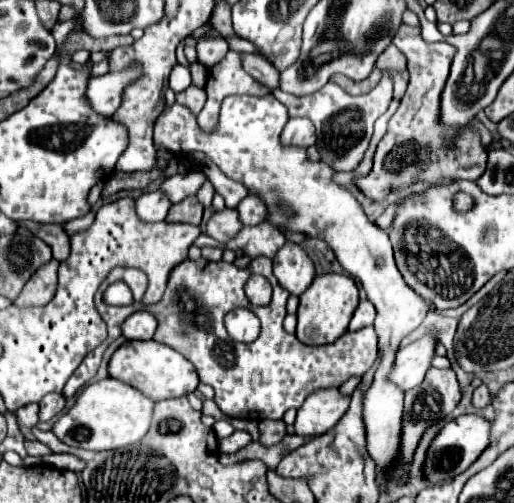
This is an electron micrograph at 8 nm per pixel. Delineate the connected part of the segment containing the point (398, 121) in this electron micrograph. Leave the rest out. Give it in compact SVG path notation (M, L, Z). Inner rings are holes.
M405 24L395 34L393 44L407 56L411 80L397 112L389 120L387 134L377 146L373 170L365 178L359 178L357 186L371 200L381 200L393 188L409 186L419 180L427 184L453 182L461 178L477 180L487 166L487 148L481 144L481 136L475 122L467 126L447 126L441 122L441 94L449 78L451 62L455 58L457 48L447 42L427 44L423 42L419 30L413 30ZM387 162L395 162L395 172L385 168Z

